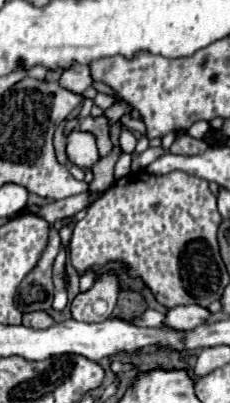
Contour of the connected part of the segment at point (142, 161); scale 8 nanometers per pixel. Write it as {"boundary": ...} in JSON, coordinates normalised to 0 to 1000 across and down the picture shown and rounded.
{"boundary":[[[691,362],[691,367],[639,367],[630,377],[613,377],[613,382],[570,382],[570,422],[587,427],[587,422],[630,422],[665,397],[683,397],[700,382],[709,382],[717,372]]]}

